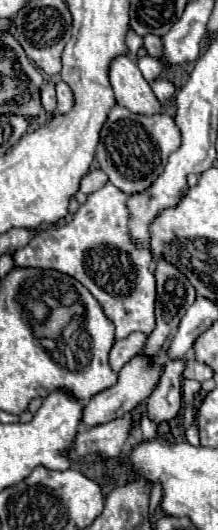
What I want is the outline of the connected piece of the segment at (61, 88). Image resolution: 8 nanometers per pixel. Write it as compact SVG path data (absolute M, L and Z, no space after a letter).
M56 82L56 92L58 92L58 106L56 106L56 110L54 110L54 112L50 112L50 114L48 114L46 122L50 122L50 120L52 120L54 116L58 116L58 114L68 112L68 110L72 108L72 104L74 104L72 90L70 90L64 82Z

